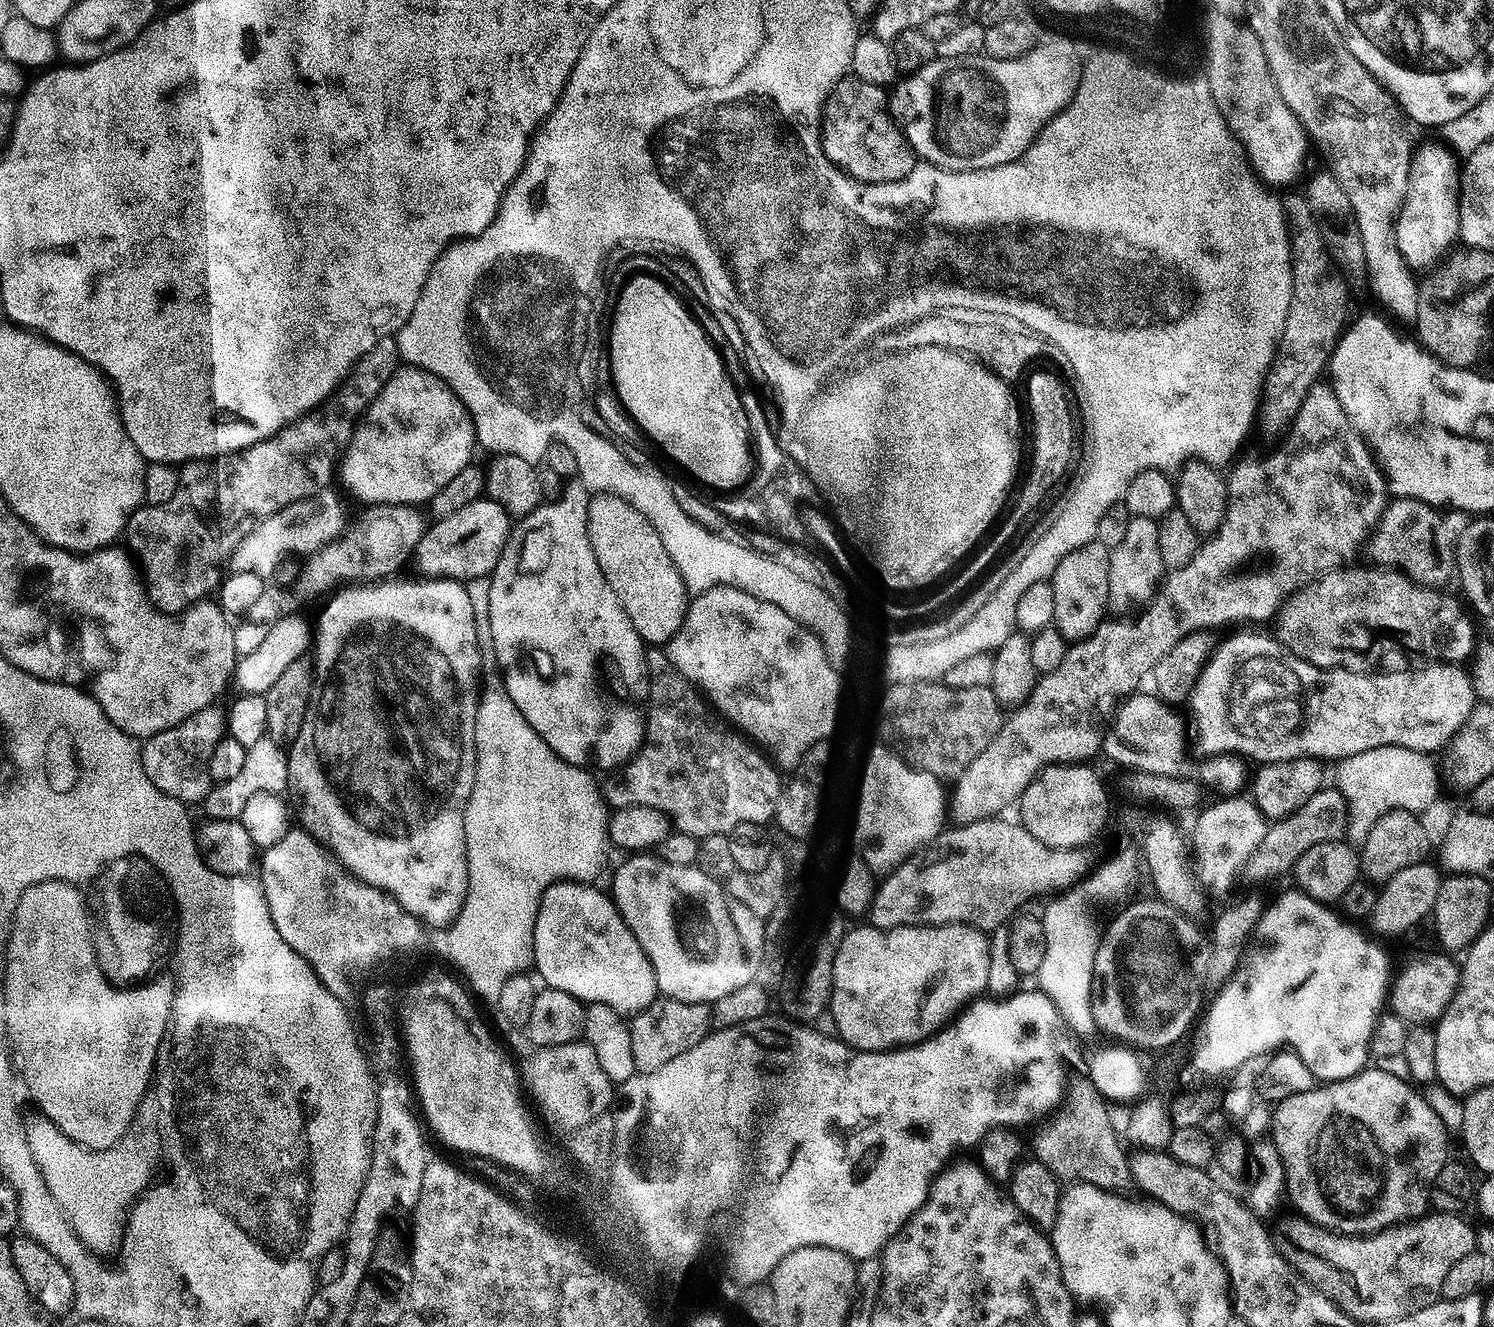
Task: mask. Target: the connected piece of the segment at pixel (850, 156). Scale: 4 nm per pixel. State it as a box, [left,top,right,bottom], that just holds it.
[820,76,918,184]

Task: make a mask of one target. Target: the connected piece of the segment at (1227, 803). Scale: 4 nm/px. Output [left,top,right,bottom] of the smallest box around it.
[1190,794,1270,896]

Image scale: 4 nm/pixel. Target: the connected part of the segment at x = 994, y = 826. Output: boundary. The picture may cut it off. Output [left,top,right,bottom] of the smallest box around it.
[870,818,1094,933]

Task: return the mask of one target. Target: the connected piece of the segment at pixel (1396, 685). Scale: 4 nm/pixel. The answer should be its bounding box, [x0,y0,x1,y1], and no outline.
[1190,630,1478,765]

